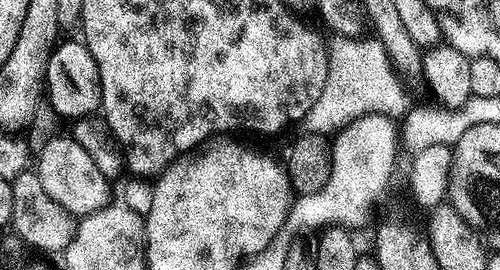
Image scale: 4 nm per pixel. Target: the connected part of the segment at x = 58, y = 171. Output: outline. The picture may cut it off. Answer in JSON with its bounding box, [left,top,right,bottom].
[34,134,113,218]

